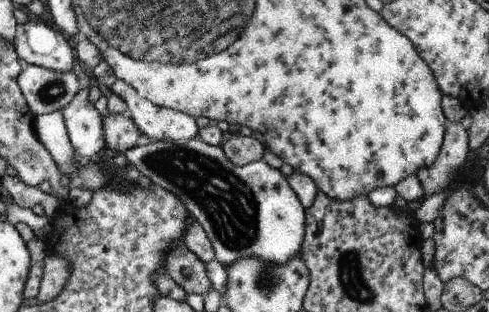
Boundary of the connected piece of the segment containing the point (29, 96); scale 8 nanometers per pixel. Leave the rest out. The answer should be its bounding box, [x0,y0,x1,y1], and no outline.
[18,64,79,116]

